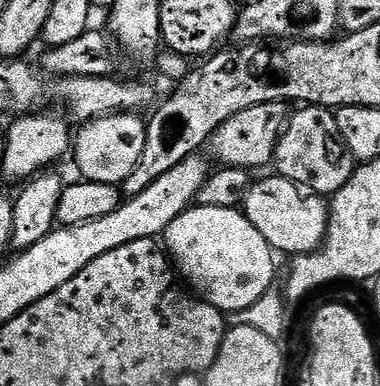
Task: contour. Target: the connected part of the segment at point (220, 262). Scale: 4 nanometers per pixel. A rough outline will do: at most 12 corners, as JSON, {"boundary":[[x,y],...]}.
{"boundary":[[195,204],[164,245],[227,315],[274,281],[275,250],[245,212]]}

